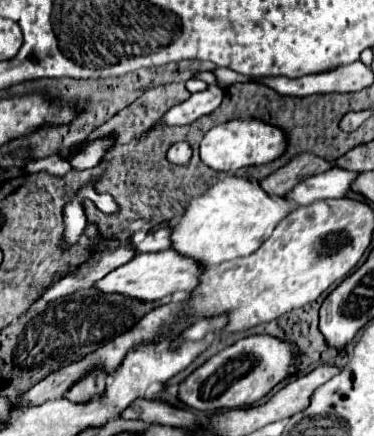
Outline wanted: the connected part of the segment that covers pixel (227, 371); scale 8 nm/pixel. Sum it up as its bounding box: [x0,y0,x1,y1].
[178,335,292,411]

